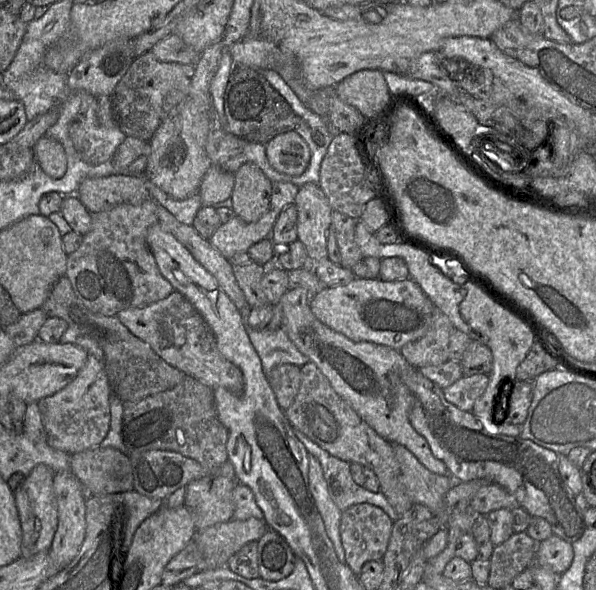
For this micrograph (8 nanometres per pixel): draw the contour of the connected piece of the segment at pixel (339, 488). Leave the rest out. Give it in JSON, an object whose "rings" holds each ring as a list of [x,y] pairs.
{"rings":[[[293,427],[292,429],[306,451],[320,462],[329,493],[340,511],[343,512],[356,504],[368,503],[383,509],[394,522],[401,517],[382,492],[370,492],[355,483],[349,462],[332,456],[302,432]]]}

